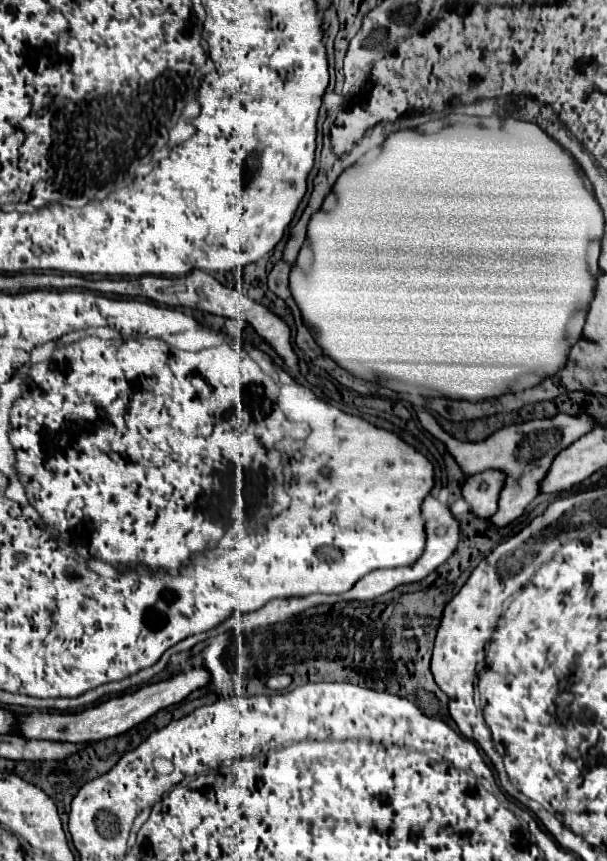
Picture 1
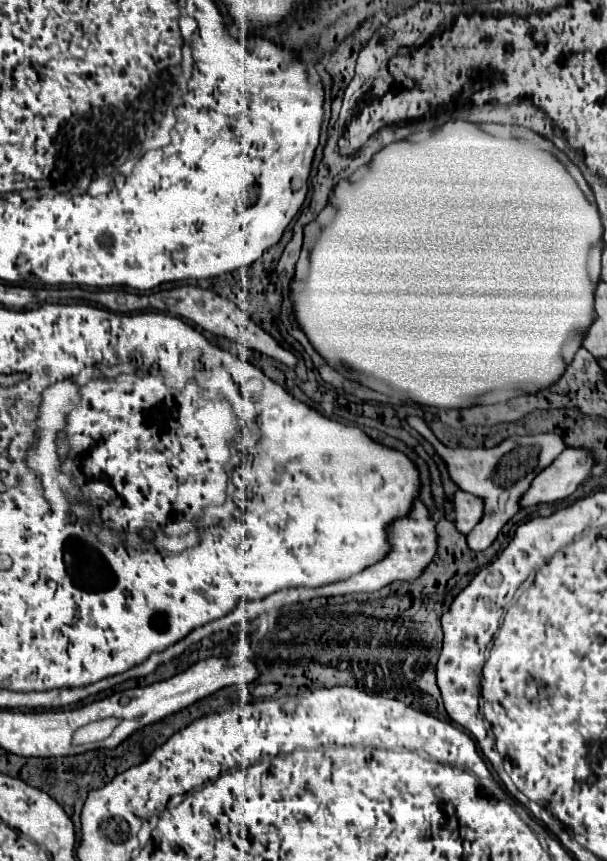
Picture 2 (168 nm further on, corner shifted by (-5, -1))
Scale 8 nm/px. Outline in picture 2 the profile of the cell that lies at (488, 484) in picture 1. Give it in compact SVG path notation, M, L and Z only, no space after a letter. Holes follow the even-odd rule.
M456 491L454 495L454 511L456 511L456 529L462 535L468 535L472 527L480 521L482 515L482 503L474 495L468 495L464 491Z

